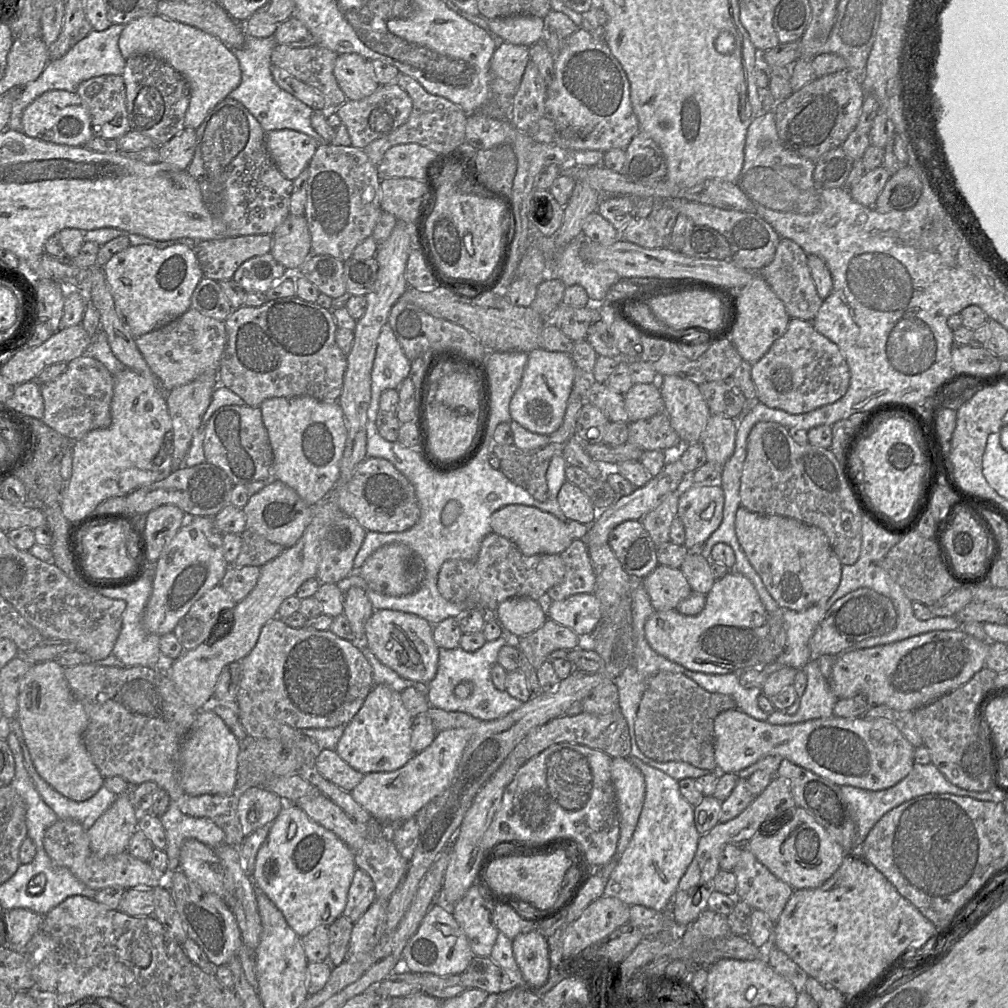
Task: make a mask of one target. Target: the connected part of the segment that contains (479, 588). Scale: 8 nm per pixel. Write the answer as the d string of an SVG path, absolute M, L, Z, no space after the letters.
M491 532L483 539L479 553L474 560L447 560L443 563L438 575L438 590L450 602L471 604L479 609L495 611L500 603L513 597L529 597L538 600L551 587L560 583L564 575L565 566L560 554L527 556L513 542Z

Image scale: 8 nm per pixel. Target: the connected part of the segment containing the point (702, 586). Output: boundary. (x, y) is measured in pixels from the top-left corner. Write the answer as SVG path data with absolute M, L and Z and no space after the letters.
M690 551L679 569L684 574L693 592L707 594L711 590L715 578L708 560L699 551Z

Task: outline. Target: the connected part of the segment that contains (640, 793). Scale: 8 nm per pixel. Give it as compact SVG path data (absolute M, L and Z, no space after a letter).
M615 757L610 765L619 816L620 835L616 856L626 850L642 810L645 797L645 779L641 771L627 758Z

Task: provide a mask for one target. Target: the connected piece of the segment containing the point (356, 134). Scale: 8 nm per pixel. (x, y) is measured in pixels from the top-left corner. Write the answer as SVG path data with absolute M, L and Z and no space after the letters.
M390 83L387 85L380 85L373 94L364 99L347 100L337 109L330 110L335 110L338 116L341 118L342 123L346 125L352 140L352 146L365 149L371 142L391 134L397 128L406 123L411 114L412 107L412 99L408 93L404 91L398 84Z

